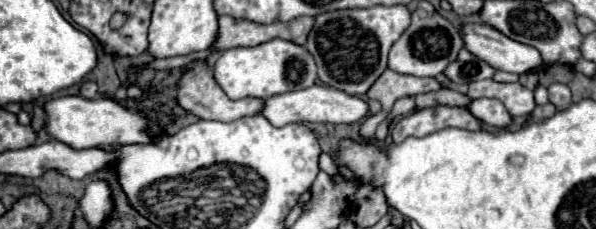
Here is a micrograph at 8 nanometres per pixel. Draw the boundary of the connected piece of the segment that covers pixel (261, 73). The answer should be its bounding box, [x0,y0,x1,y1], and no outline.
[213,38,317,100]

